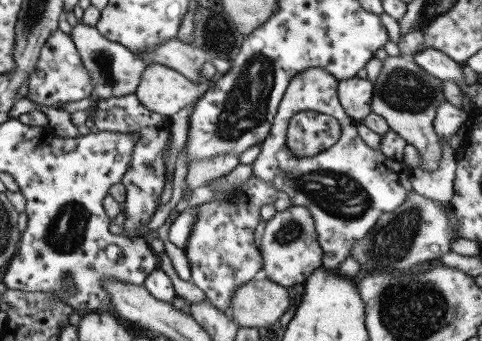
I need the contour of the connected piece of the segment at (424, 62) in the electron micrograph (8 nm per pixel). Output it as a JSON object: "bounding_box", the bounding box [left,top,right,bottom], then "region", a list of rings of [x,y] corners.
{"bounding_box":[414,49,465,83],"region":[[[424,49],[414,54],[414,64],[418,65],[418,69],[424,70],[426,74],[440,81],[450,81],[457,83],[465,83],[462,76],[462,64],[456,64],[448,56],[436,49]]]}

